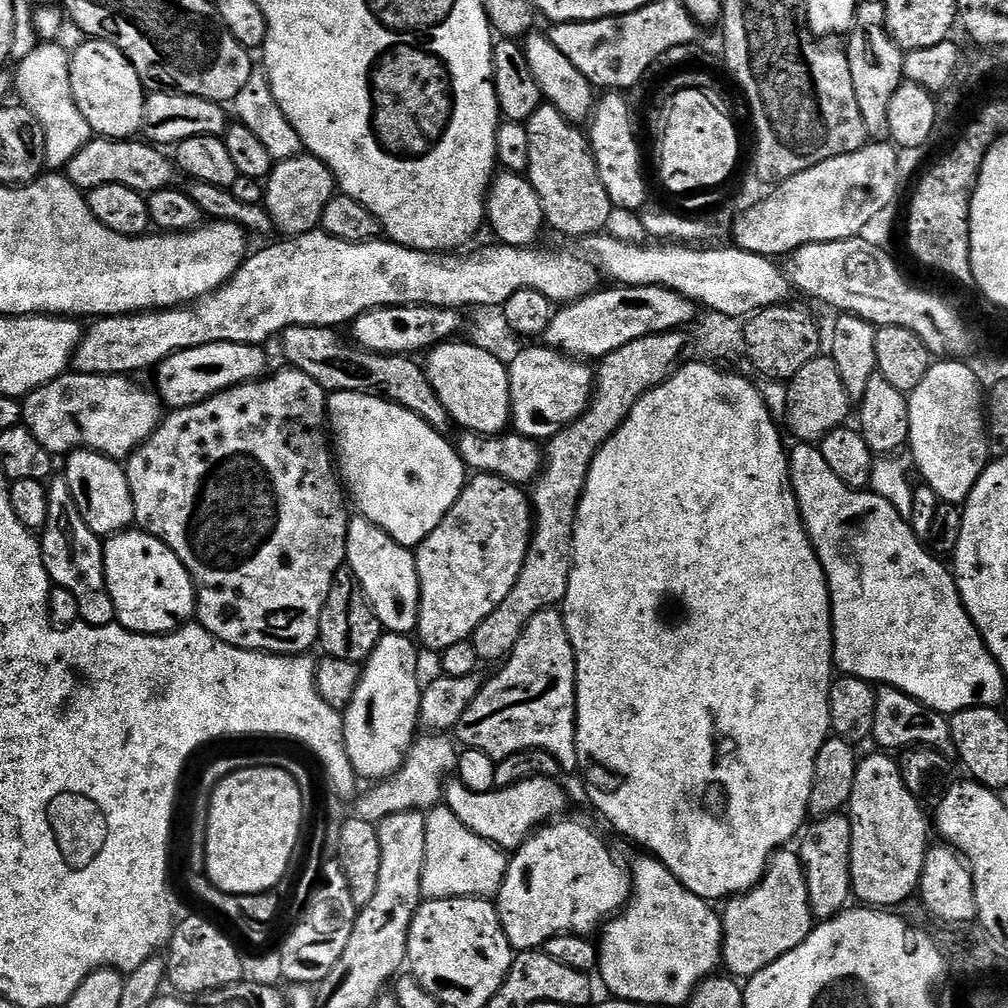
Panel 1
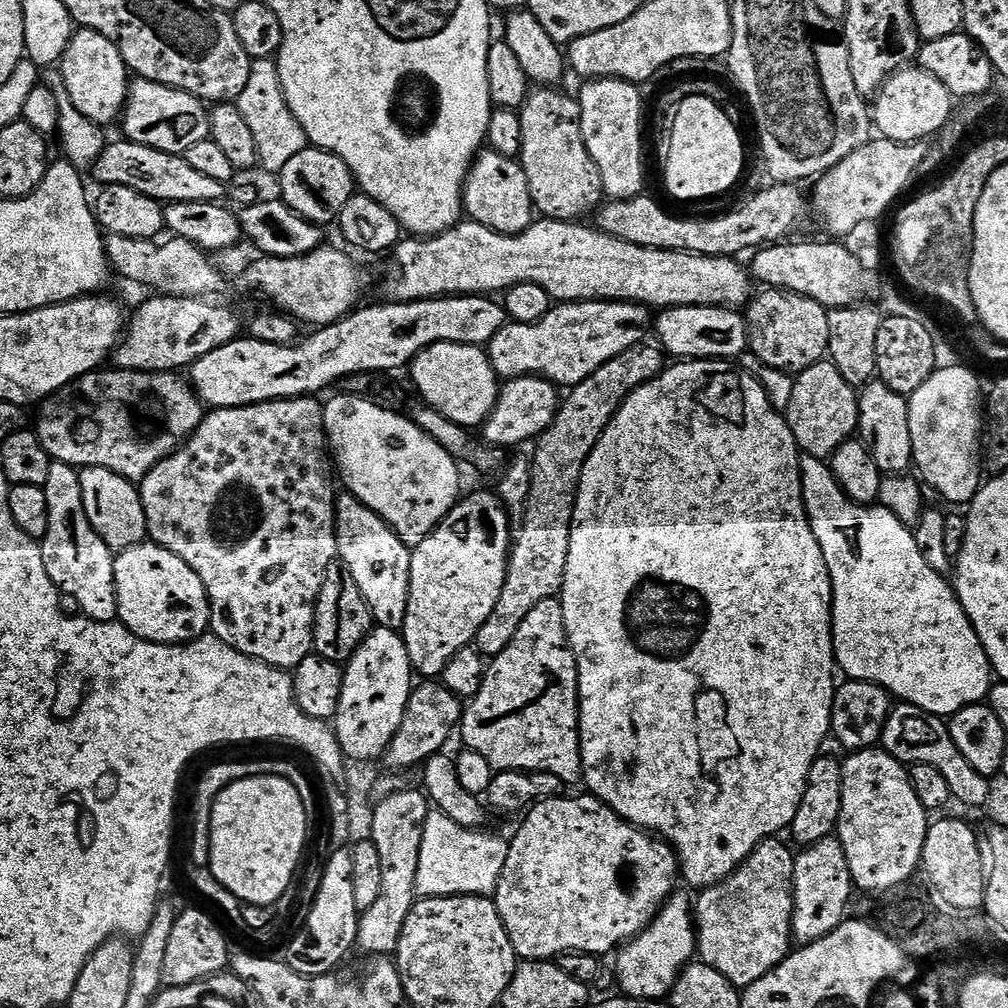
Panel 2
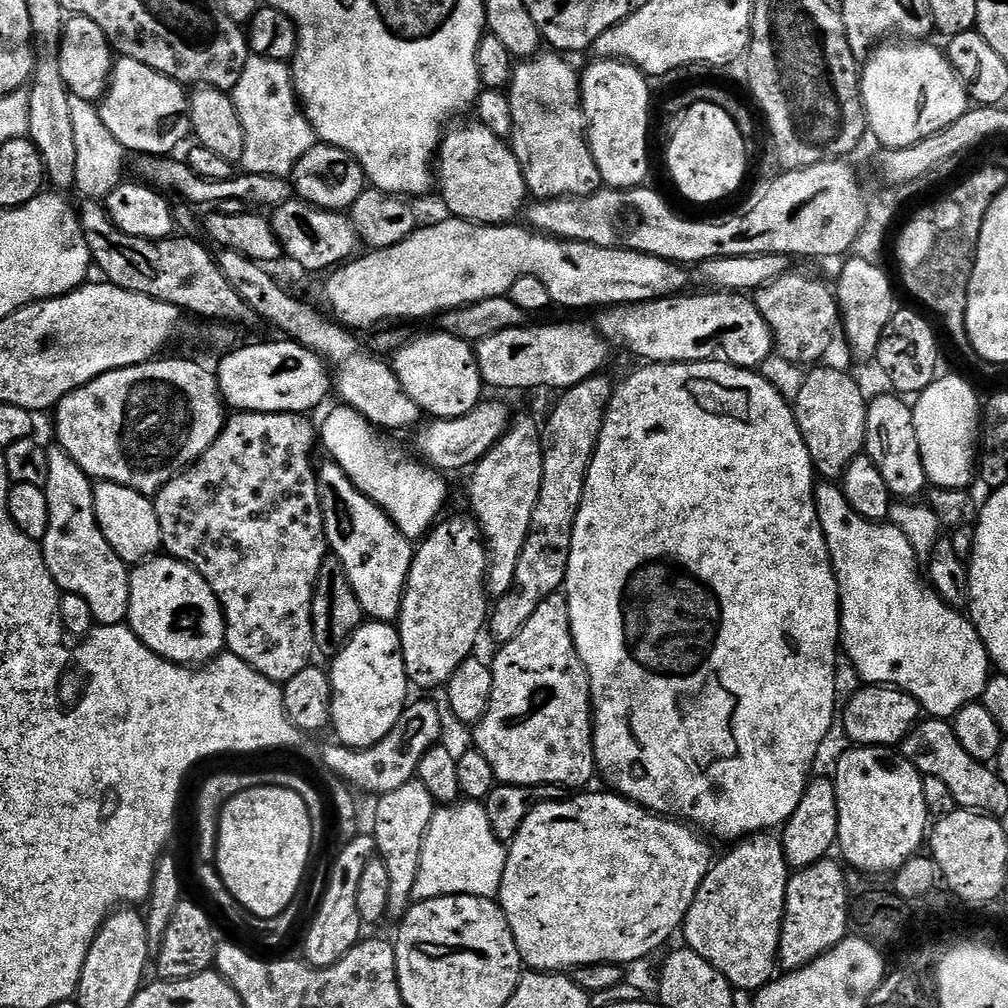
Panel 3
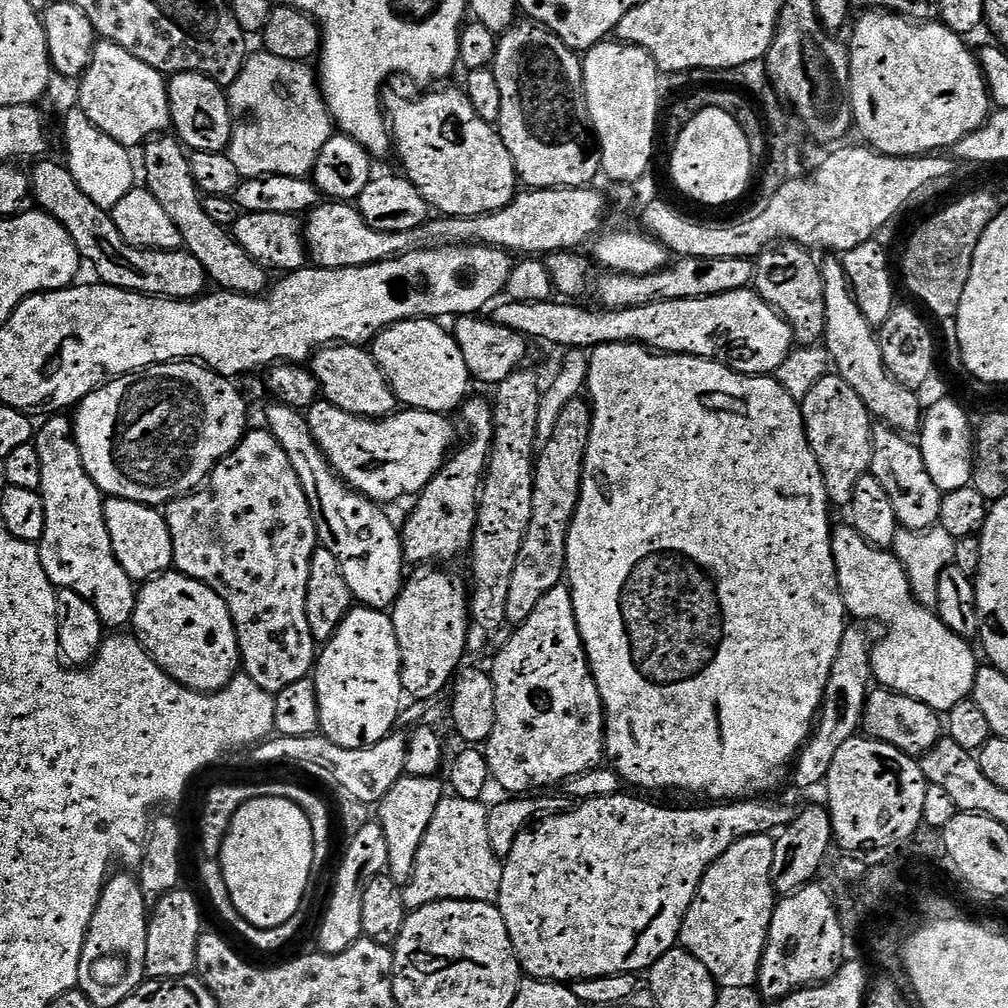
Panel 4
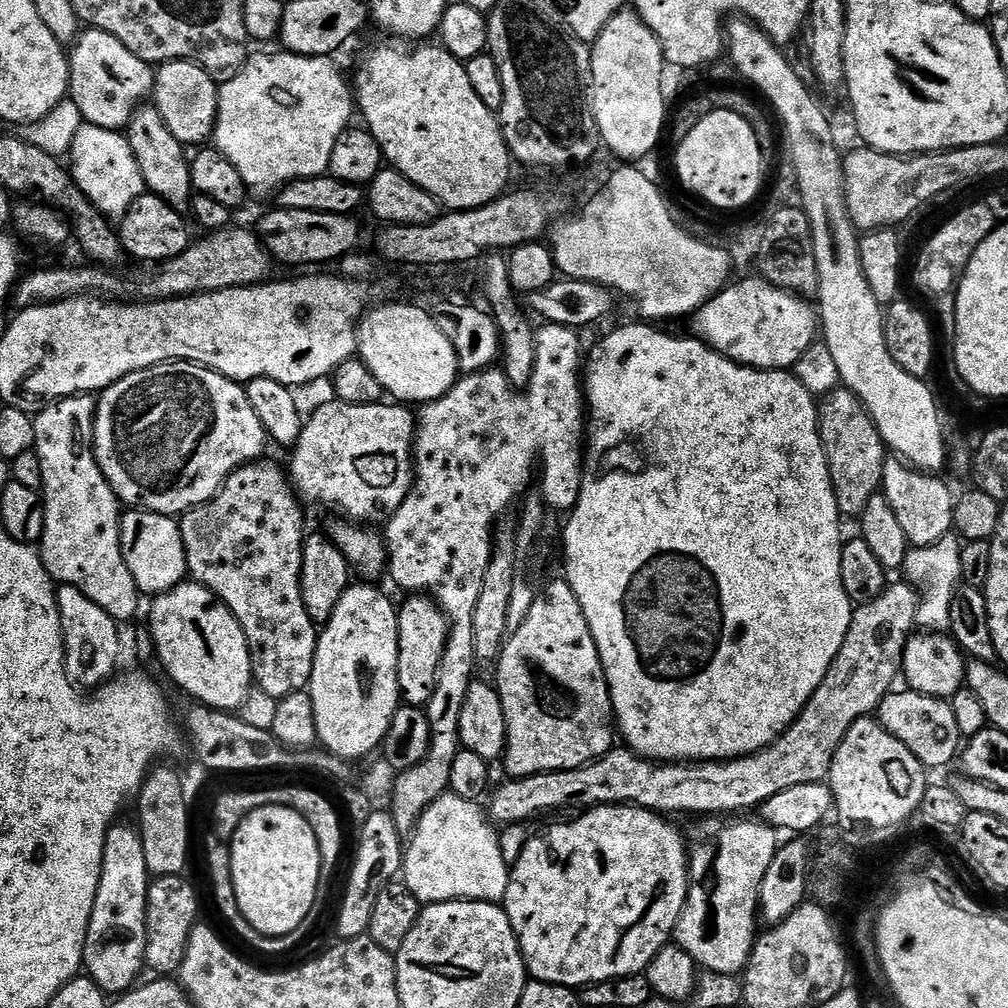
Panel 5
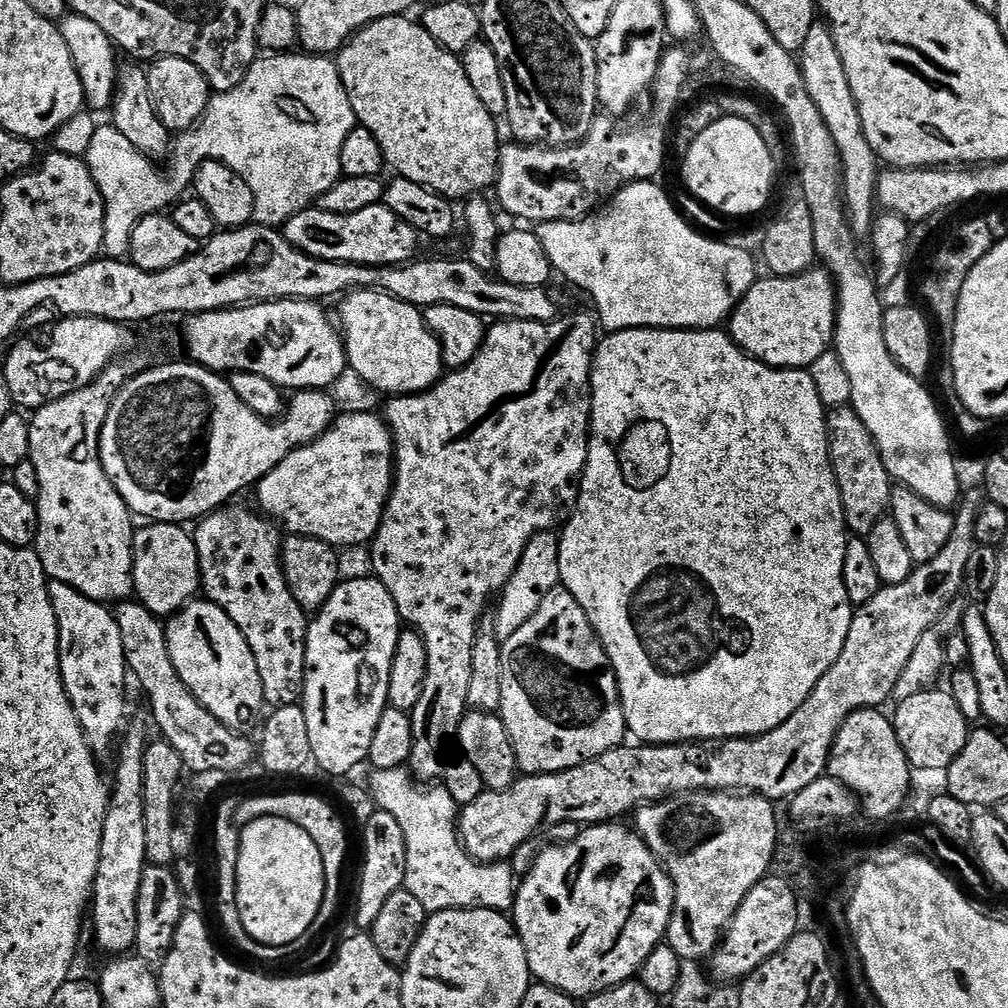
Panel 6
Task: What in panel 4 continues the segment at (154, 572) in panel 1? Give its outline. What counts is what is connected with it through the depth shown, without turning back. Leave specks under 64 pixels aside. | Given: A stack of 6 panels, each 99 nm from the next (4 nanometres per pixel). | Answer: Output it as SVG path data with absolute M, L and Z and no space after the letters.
M162 572L139 585L131 627L153 662L170 678L196 692L225 688L241 667L236 627L226 602L210 586L181 572Z

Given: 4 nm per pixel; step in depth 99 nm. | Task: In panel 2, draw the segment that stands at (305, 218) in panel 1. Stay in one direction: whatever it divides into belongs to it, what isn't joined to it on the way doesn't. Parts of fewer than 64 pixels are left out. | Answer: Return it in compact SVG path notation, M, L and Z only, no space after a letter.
M311 146L304 147L298 154L294 154L294 158L290 158L290 162L286 162L286 166L282 166L278 180L279 199L290 206L294 214L321 226L327 226L331 220L332 223L339 221L342 206L346 206L346 202L350 202L350 198L358 192L350 166L346 166L338 154Z

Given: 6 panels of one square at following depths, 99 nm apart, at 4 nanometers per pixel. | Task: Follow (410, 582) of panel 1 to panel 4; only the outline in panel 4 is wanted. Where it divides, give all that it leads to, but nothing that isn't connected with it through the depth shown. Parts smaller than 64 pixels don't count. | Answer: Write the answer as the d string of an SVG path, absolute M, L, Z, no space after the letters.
M283 402L272 403L276 404L264 412L264 420L268 423L265 425L278 446L286 450L286 458L290 458L290 466L294 466L294 474L298 474L302 490L306 490L317 541L338 558L342 578L346 578L346 586L350 586L353 601L365 608L391 609L406 579L401 529L375 500L354 491L340 479L318 446L308 425L308 417L301 409Z

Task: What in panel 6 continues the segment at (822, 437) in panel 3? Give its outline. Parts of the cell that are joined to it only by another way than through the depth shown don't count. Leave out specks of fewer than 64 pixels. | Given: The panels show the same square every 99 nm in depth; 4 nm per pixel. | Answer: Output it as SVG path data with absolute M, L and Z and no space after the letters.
M851 406L831 409L828 418L828 456L840 487L840 497L844 507L844 522L849 533L864 538L879 520L885 519L889 511L894 481L882 462L882 454L866 430L866 422L858 418Z

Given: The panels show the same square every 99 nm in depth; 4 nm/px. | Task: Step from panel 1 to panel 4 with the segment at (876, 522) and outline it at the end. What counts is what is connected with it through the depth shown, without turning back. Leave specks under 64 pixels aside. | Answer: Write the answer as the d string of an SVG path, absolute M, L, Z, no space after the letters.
M836 526L832 529L832 553L845 613L849 617L857 616L860 620L873 620L884 627L884 640L872 644L872 675L875 683L887 688L889 692L914 698L930 706L935 712L948 713L951 708L958 706L958 702L969 699L973 692L978 669L978 661L972 653L973 645L954 634L954 630L942 623L933 609L919 604L912 596L906 570L893 551L876 548L851 526L843 527Z

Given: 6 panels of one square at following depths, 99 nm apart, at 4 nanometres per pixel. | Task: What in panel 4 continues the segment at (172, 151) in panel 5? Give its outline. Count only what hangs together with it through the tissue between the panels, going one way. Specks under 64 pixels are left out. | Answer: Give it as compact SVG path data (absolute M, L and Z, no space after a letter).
M161 134L145 143L144 172L142 168L142 184L154 198L158 198L162 210L178 226L178 234L182 234L183 251L190 253L198 262L202 262L202 270L206 270L209 281L217 289L242 294L243 296L259 296L269 287L269 269L264 268L233 238L227 227L219 225L206 214L203 209L202 193L194 182L194 174L190 174L189 153L183 144L172 134Z

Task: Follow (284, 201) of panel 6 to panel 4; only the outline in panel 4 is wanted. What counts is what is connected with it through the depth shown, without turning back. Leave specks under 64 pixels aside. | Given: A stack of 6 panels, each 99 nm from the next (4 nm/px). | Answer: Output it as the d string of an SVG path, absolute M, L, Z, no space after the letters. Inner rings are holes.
M257 52L245 59L243 70L227 89L233 123L227 154L242 178L270 174L307 177L322 146L334 135L334 121L320 95L317 73L299 60ZM72 106L64 116L64 148L68 151L66 166L74 182L78 182L78 190L82 190L94 206L111 210L137 183L137 169L136 172L132 169L133 153L99 132L79 106Z

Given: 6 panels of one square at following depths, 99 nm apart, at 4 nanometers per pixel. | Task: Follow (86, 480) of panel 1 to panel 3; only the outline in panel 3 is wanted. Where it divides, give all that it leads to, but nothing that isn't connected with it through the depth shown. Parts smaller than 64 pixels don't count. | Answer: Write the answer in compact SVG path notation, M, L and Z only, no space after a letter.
M109 480L97 483L92 489L94 494L94 514L106 542L129 566L143 564L161 551L160 527L155 503L145 493L130 490Z

